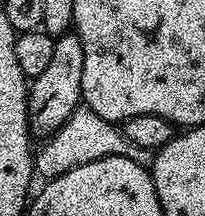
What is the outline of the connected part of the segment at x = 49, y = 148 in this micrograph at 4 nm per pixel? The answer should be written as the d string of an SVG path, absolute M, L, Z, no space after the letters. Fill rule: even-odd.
M87 107L74 110L70 119L66 119L66 123L62 123L62 127L53 131L45 141L48 142L34 153L35 172L39 176L41 173L44 179L66 175L66 171L74 171L74 167L82 167L82 163L94 163L94 159L103 157L125 157L148 167L154 156L153 150L130 143L130 139L126 139L124 132L113 122L102 119L102 115Z

